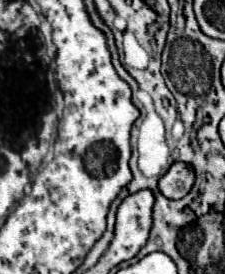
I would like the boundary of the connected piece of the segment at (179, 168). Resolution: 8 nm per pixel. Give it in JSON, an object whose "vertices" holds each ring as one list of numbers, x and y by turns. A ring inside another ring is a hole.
{"vertices":[[173,163,169,171,159,179,159,191,167,199,183,199,195,181,195,173,187,163]]}

